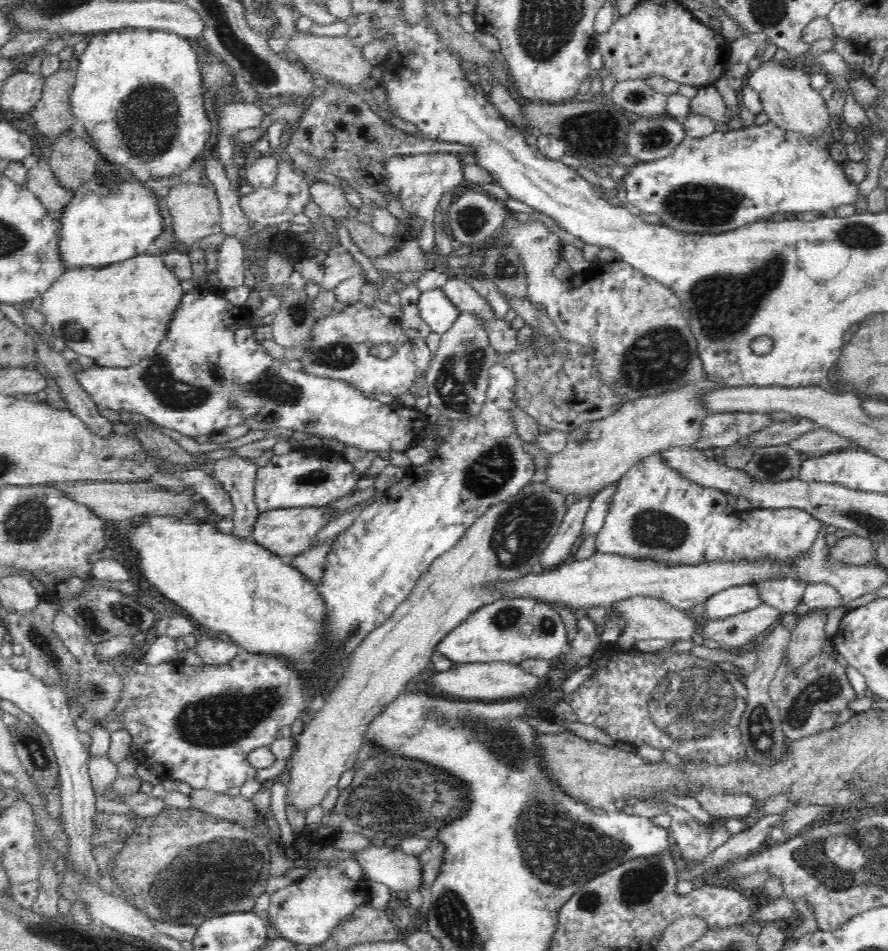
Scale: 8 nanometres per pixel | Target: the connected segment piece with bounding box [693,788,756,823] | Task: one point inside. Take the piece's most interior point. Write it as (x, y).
(719, 805)

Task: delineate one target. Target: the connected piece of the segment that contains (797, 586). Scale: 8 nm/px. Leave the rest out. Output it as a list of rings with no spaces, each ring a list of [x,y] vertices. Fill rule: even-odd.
[[[795,578],[764,580],[754,582],[758,587],[764,603],[776,607],[780,612],[794,613],[803,600],[807,584]]]

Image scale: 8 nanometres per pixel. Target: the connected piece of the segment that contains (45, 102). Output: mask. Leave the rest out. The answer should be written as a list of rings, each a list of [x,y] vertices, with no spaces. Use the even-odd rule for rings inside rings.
[[[62,68],[45,77],[41,99],[27,116],[30,126],[51,140],[66,129],[78,127],[69,103],[76,74],[72,68]]]

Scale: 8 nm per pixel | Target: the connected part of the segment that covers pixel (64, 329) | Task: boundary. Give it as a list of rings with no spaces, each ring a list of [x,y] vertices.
[[[146,252],[102,267],[82,265],[68,268],[41,297],[40,309],[47,324],[52,326],[53,335],[63,339],[70,350],[92,358],[100,367],[126,368],[154,352],[154,344],[163,339],[171,314],[185,291],[182,281],[166,266],[160,252]]]

